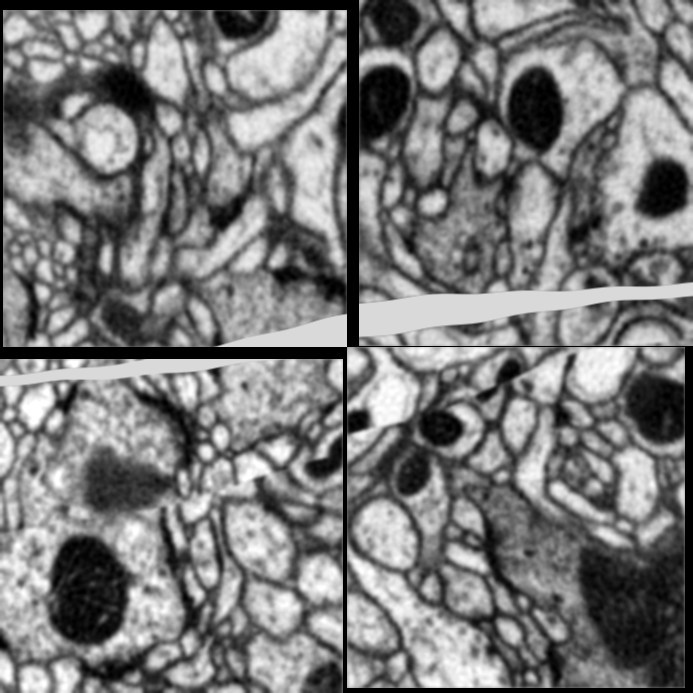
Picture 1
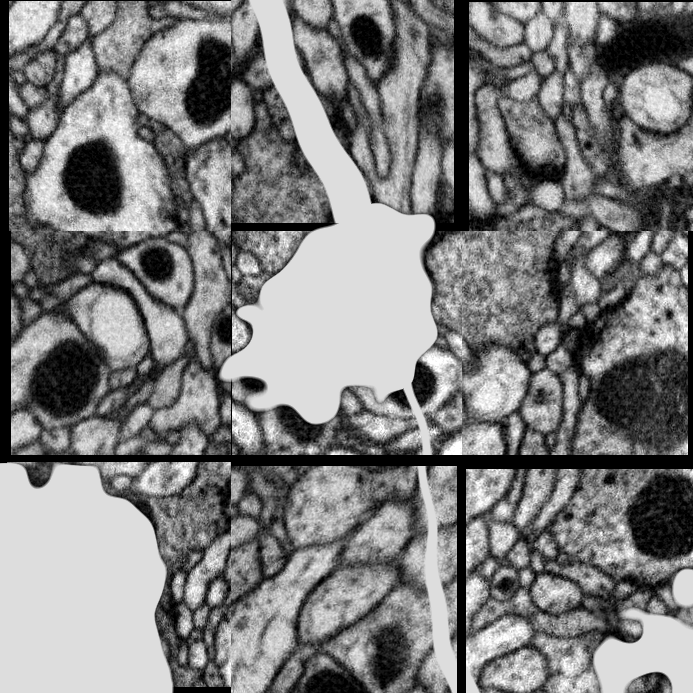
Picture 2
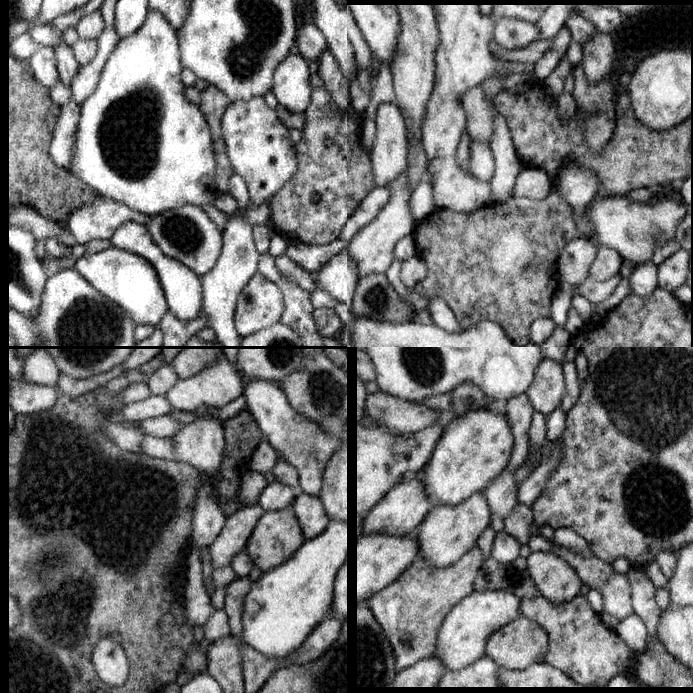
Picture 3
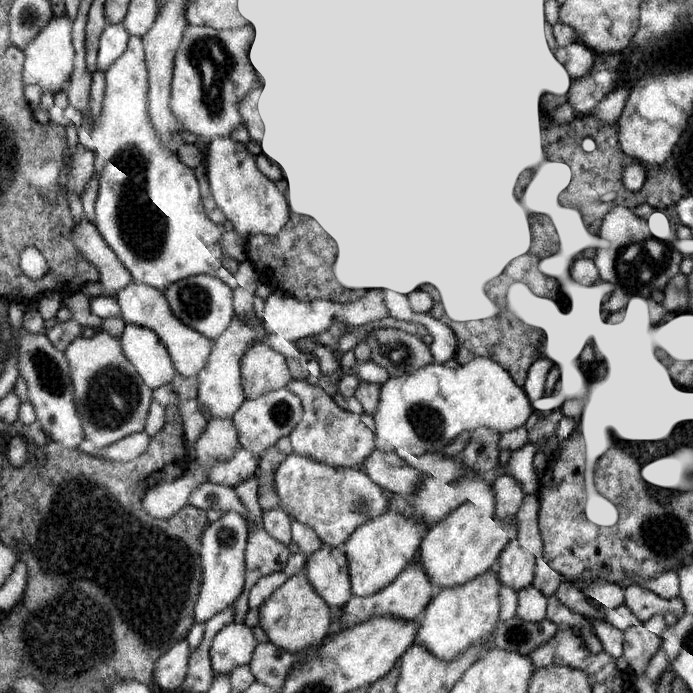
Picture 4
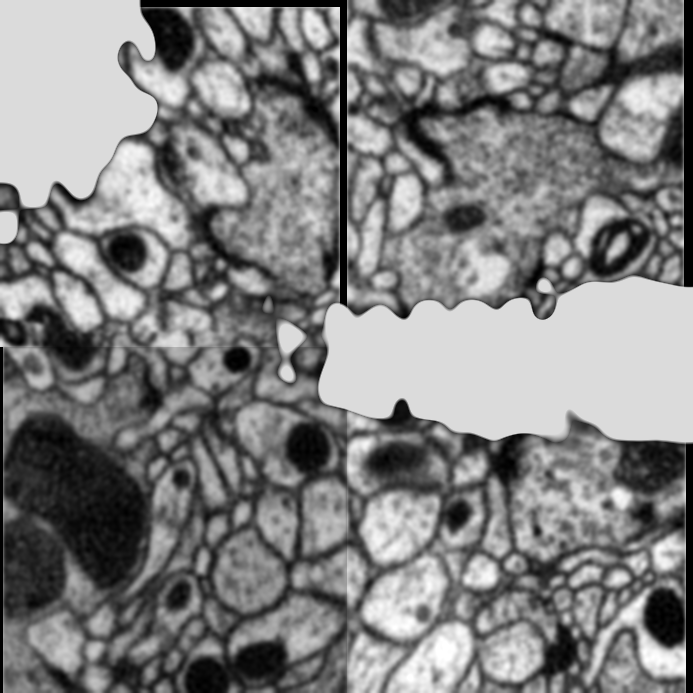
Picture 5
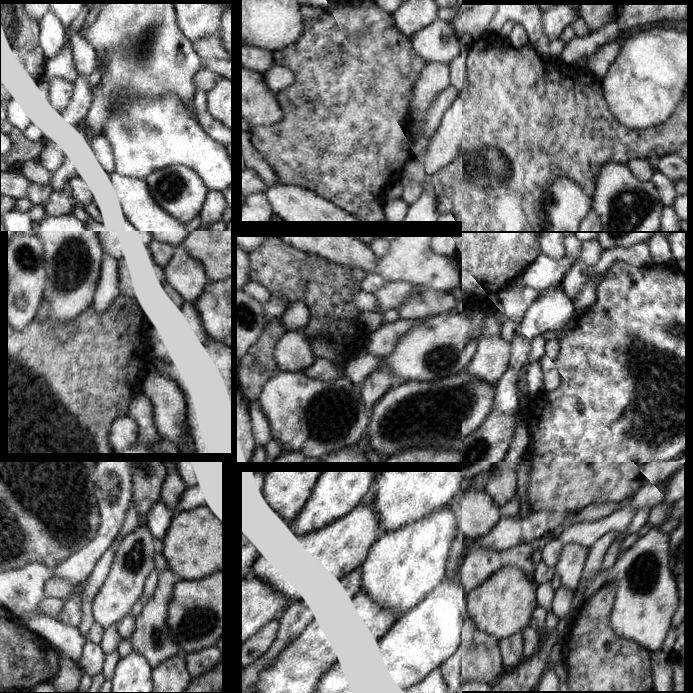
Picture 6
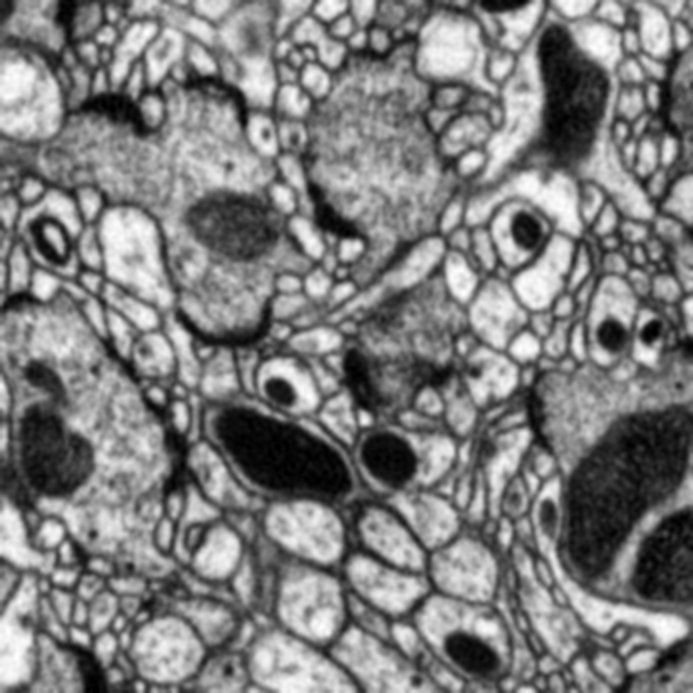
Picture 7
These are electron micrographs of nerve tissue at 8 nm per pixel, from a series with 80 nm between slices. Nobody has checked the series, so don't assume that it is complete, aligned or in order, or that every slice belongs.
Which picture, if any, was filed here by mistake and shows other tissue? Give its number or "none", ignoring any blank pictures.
none

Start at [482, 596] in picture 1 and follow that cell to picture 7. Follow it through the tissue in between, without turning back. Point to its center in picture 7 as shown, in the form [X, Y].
[465, 570]

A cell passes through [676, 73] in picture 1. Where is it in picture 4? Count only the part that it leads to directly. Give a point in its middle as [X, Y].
[114, 42]

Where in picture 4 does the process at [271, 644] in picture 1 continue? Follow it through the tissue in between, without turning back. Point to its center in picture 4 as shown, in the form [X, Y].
[425, 682]

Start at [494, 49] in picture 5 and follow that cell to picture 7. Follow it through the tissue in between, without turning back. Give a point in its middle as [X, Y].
[131, 41]

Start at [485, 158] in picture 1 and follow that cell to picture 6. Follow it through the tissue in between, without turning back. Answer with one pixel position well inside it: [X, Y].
[263, 16]

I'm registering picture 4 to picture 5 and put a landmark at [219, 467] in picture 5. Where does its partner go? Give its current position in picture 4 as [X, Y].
[268, 528]

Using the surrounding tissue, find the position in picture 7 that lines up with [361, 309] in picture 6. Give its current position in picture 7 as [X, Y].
[366, 351]

